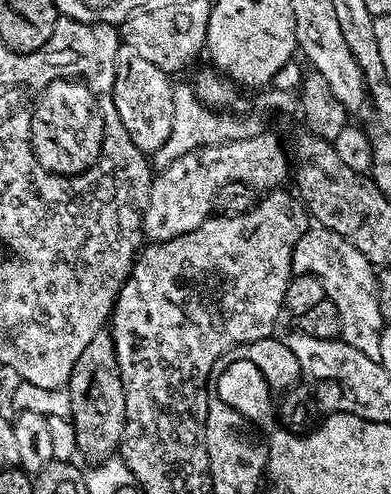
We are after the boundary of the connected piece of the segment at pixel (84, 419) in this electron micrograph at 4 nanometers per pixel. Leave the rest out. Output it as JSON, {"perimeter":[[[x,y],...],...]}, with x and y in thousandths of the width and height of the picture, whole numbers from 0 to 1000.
{"perimeter":[[[256,666],[210,709],[182,751],[169,791],[179,806],[174,842],[189,862],[197,917],[230,939],[289,925],[320,874],[322,802],[284,670]]]}

